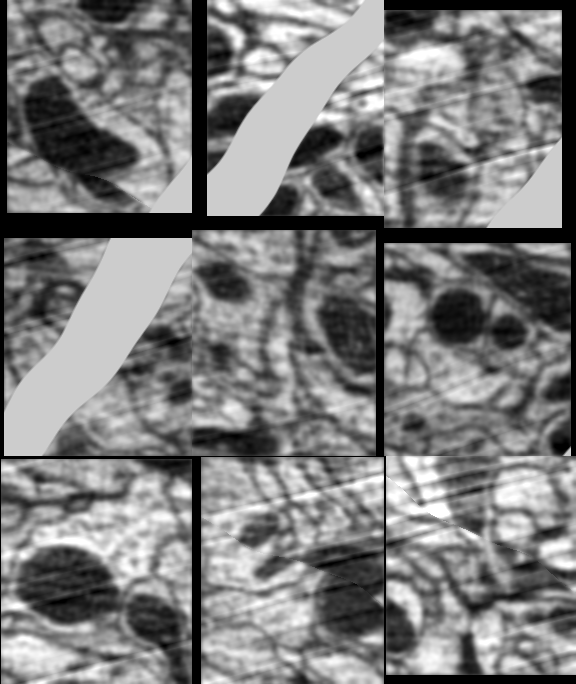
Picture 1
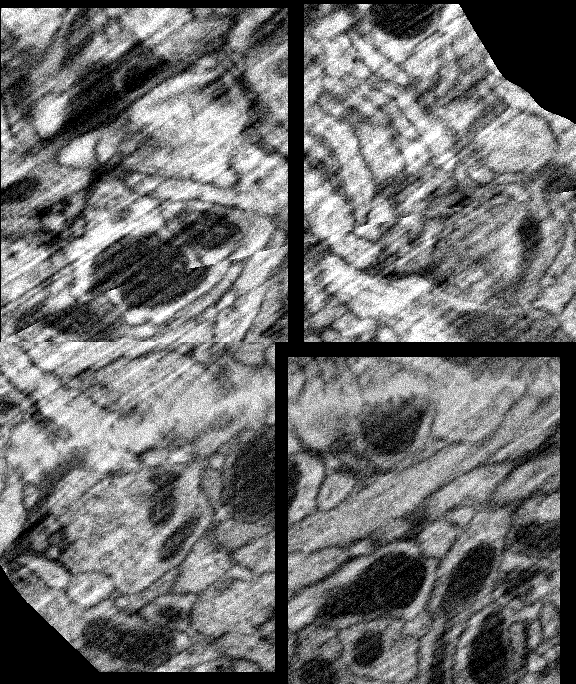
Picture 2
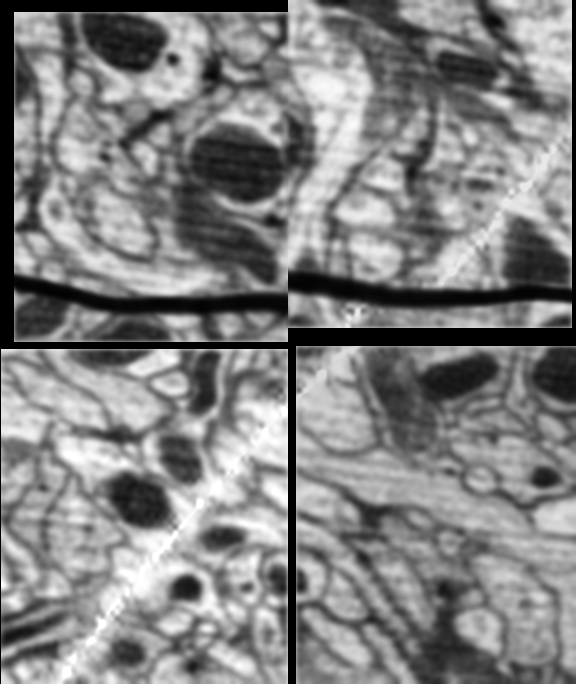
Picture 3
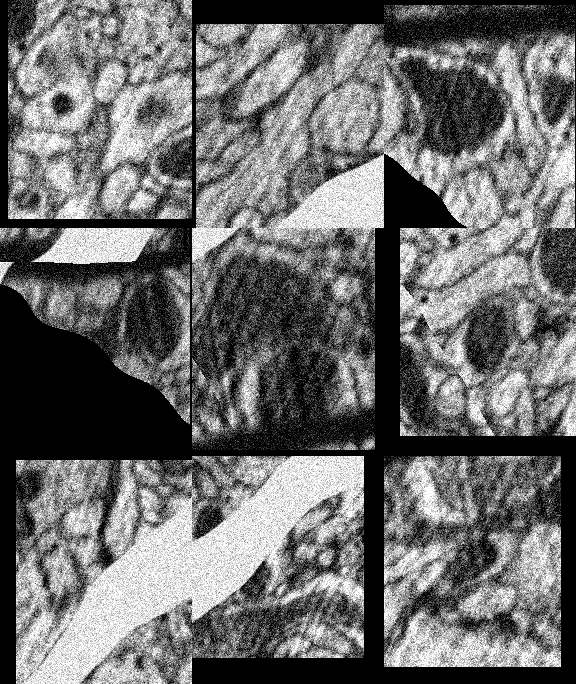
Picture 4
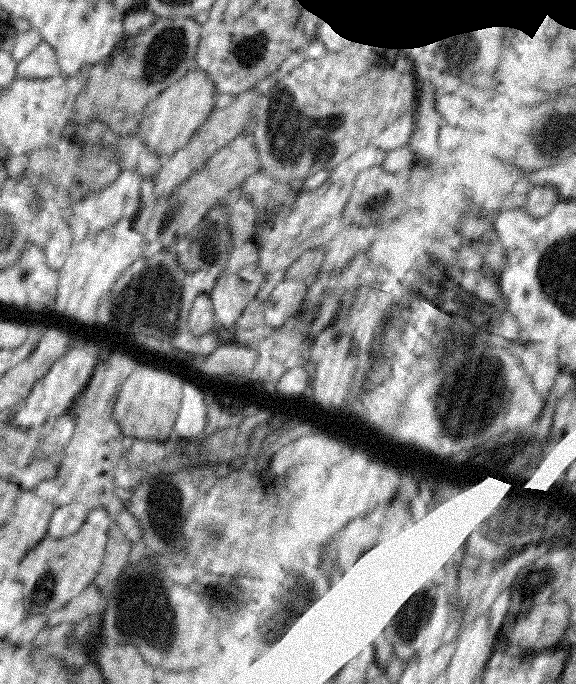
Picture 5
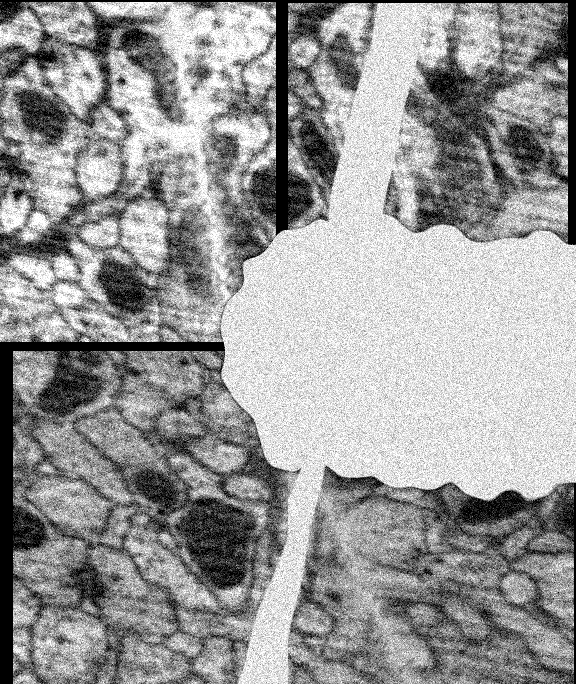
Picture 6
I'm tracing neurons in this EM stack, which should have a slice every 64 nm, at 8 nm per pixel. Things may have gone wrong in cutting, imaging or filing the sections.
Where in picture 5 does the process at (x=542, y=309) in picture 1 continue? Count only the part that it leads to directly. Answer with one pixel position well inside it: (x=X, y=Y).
(x=89, y=270)

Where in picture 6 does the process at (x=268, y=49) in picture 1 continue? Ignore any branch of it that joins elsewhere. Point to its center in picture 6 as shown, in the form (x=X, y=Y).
(x=311, y=619)

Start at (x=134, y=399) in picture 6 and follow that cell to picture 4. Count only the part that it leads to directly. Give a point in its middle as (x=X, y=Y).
(x=568, y=350)

